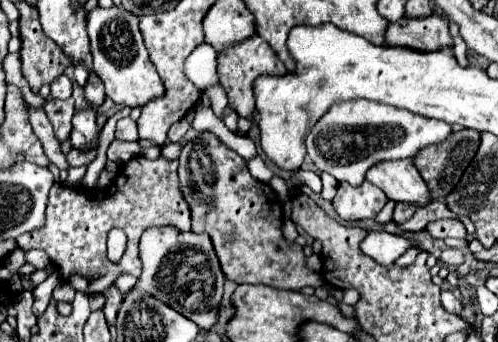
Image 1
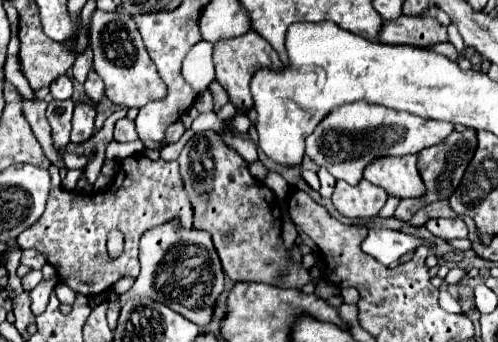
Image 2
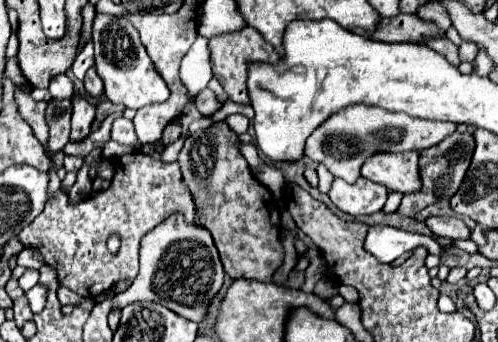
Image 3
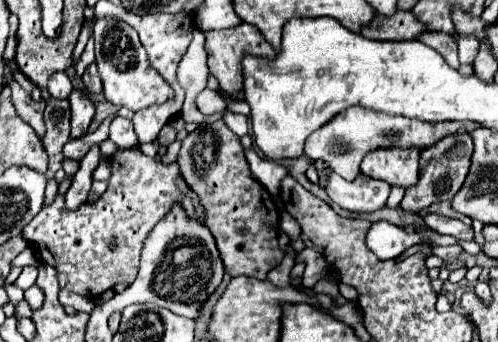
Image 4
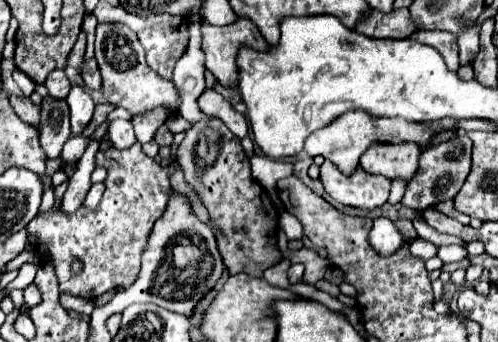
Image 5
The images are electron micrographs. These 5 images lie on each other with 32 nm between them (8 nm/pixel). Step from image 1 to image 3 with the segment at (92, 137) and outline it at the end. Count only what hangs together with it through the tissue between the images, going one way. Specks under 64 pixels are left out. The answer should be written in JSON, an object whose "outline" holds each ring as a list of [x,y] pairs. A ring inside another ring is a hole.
{"outline":[[[80,94],[72,96],[72,140],[82,140],[90,134],[90,124],[94,120],[94,106]]]}

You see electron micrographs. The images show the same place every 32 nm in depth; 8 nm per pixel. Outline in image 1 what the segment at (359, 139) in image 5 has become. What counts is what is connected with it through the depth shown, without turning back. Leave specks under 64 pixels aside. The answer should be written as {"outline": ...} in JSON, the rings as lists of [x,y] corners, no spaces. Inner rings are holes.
{"outline":[[[352,100],[336,104],[306,136],[306,150],[318,170],[332,174],[336,180],[344,180],[358,186],[364,180],[364,172],[384,160],[408,158],[426,146],[442,142],[452,132],[450,124],[442,120],[428,120],[416,116],[414,112],[404,112],[400,108],[388,108],[386,104],[376,104],[368,100]]]}

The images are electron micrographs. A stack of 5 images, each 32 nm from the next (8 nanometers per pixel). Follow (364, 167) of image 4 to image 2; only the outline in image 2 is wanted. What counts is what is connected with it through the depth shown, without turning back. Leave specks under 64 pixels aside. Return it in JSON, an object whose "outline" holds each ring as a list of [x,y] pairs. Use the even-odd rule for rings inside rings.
{"outline":[[[416,154],[380,156],[364,168],[364,178],[398,198],[414,198],[424,192],[424,182],[416,166]]]}

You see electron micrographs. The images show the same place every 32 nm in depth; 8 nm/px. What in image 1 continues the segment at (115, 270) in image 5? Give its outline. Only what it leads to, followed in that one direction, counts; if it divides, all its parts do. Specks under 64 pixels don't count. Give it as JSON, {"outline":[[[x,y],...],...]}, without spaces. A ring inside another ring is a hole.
{"outline":[[[144,156],[128,160],[120,168],[116,182],[102,192],[54,184],[50,190],[44,226],[18,236],[18,248],[24,251],[44,250],[74,290],[88,296],[100,294],[112,286],[120,274],[140,276],[142,264],[138,260],[138,242],[144,230],[166,224],[190,230],[190,206],[178,186],[178,160],[166,160],[162,156],[158,160],[148,160]],[[112,228],[120,228],[128,236],[126,252],[120,262],[110,262],[106,256],[106,234]]]}

